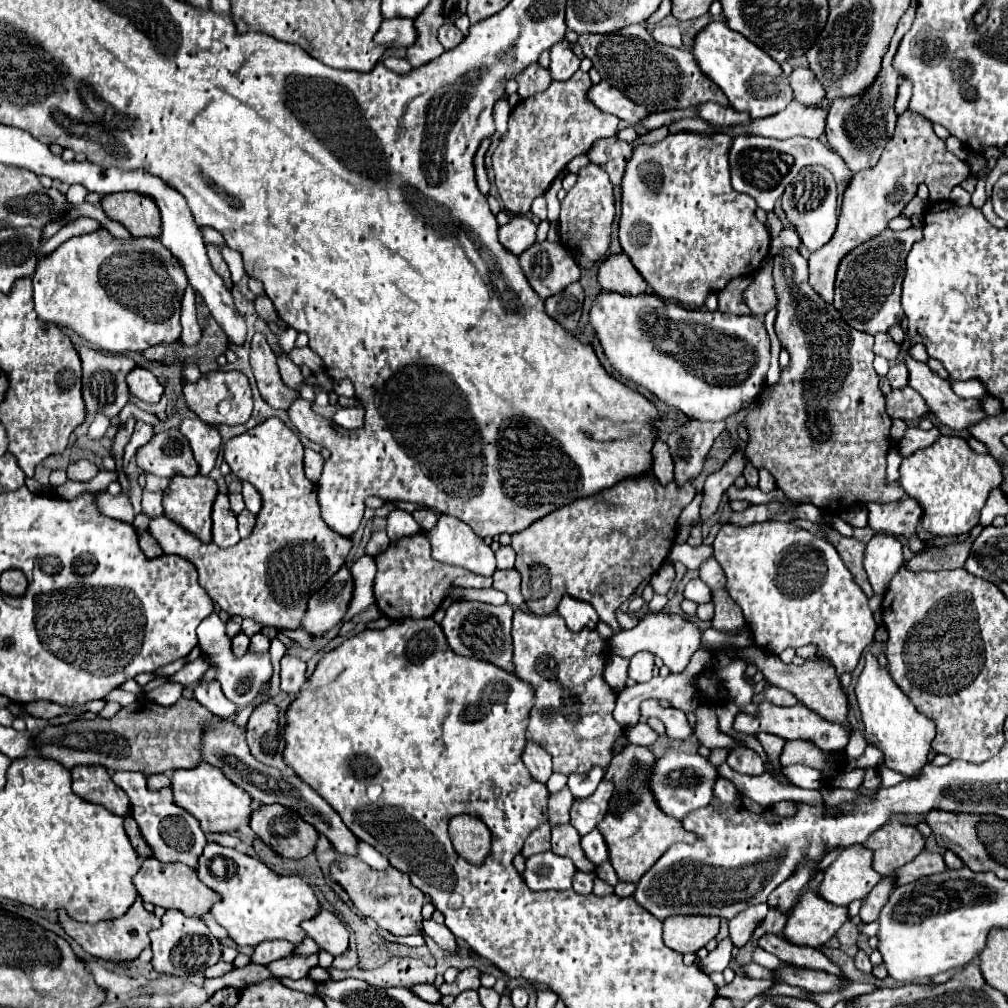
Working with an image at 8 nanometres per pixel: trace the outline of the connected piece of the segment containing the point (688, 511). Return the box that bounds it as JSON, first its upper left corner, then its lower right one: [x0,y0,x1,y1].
[678,493,702,527]

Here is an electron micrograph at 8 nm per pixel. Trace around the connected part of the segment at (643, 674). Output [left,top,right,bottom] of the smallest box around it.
[628,651,654,683]

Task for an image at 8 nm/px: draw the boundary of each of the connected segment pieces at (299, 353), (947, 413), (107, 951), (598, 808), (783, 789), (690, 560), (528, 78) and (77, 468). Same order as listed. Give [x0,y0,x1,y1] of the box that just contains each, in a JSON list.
[[290,347,324,373],[904,353,986,431],[58,899,160,963],[570,781,614,835],[718,763,822,805],[668,543,712,569],[516,63,552,99],[66,459,98,481]]

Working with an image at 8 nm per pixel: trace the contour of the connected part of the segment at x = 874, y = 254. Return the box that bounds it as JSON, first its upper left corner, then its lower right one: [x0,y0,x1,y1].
[834,227,922,335]

